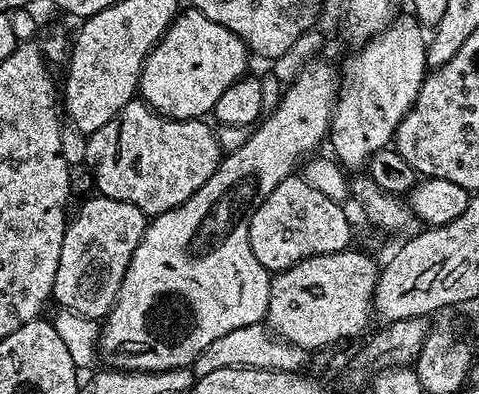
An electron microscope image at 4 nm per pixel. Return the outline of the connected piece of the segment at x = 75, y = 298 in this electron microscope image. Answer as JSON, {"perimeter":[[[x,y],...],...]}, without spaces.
{"perimeter":[[[100,194],[93,198],[75,215],[73,212],[67,222],[52,299],[59,308],[102,321],[114,307],[132,253],[136,253],[136,245],[140,245],[140,237],[146,232],[148,217],[136,205],[128,205],[128,201],[116,201]]]}

